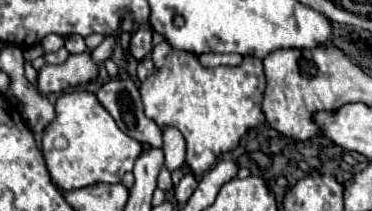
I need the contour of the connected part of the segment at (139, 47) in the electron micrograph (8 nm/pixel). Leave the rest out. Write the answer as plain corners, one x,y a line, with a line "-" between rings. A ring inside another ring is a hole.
139,27
137,31
131,33
131,47
129,47
129,51
131,51
131,55
137,61
141,61
143,57
147,57
151,53
151,49
153,49
151,31
147,27

